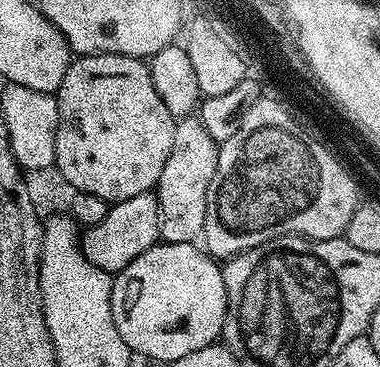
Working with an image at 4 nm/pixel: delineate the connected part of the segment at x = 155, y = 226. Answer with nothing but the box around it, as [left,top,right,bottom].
[81,193,161,273]

